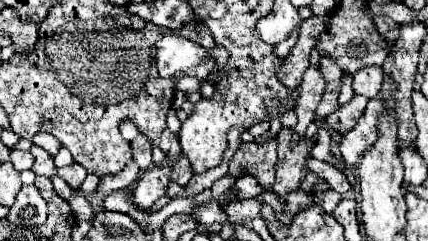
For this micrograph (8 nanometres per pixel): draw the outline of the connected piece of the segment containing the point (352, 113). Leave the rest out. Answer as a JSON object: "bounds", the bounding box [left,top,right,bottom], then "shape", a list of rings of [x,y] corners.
{"bounds":[324,95,368,133],"shape":[[[354,95],[350,103],[346,105],[340,105],[334,113],[330,113],[326,119],[324,119],[324,125],[336,133],[348,133],[350,129],[354,129],[354,125],[358,123],[358,117],[364,113],[368,105],[368,99],[362,97],[362,95]]]}

